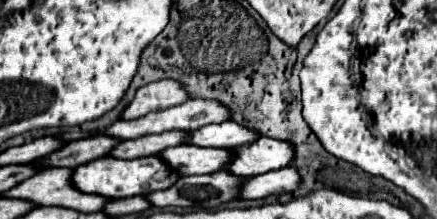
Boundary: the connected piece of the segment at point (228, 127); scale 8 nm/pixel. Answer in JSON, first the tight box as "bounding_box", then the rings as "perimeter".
{"bounding_box":[189,120,259,148],"perimeter":[[[233,120],[221,124],[209,124],[189,132],[189,144],[205,146],[205,148],[235,148],[257,140],[259,134],[253,130],[245,130]]]}

